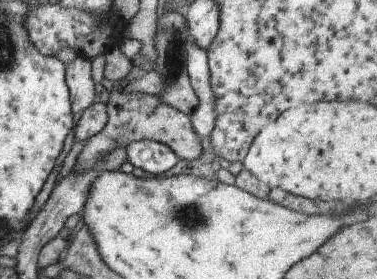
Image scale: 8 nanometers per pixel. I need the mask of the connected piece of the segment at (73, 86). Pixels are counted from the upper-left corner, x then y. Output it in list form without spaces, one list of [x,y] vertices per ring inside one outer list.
[[[76,55],[70,63],[63,65],[72,113],[81,113],[93,103],[95,83],[90,78],[89,60]]]

